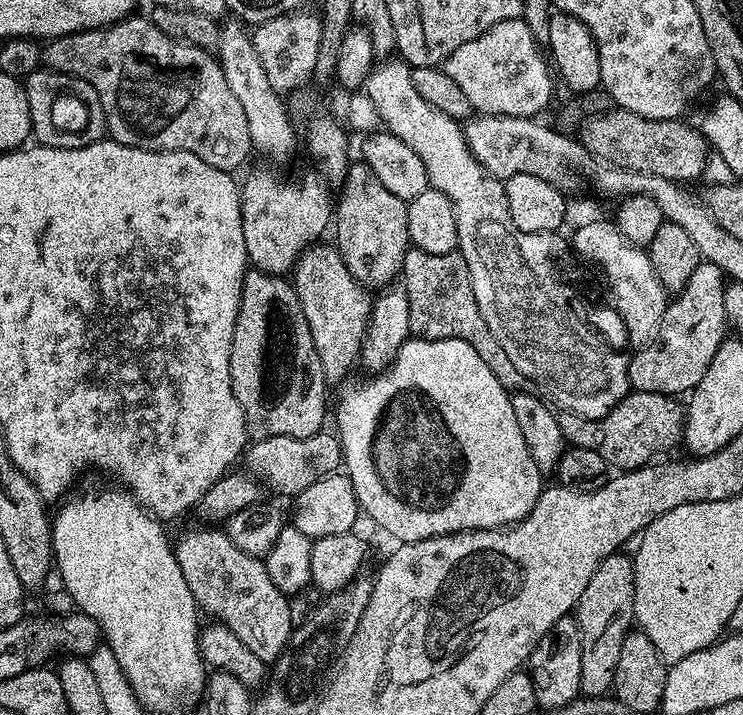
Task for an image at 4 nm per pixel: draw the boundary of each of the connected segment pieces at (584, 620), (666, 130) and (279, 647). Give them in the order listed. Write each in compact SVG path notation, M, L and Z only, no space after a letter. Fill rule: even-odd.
M617 550L594 570L594 578L586 582L582 598L574 609L576 625L580 627L582 642L582 682L580 690L584 696L606 696L613 691L618 670L618 654L622 642L633 631L634 614L634 570L636 565L631 555L623 556Z
M613 110L591 116L580 127L578 139L584 149L605 164L638 170L642 174L658 174L677 182L696 180L704 172L710 157L710 145L695 127L678 120L651 120L633 112Z
M216 526L192 528L174 544L176 561L182 566L182 578L190 586L197 605L209 612L213 621L227 626L238 634L258 658L274 662L292 639L294 627L291 624L289 597L284 595L270 578L263 559L238 550L230 542L227 531Z

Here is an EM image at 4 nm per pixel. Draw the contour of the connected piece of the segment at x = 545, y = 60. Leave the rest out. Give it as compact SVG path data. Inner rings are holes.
M522 18L498 22L478 38L458 46L442 67L470 98L470 106L486 116L536 118L552 100L550 60Z

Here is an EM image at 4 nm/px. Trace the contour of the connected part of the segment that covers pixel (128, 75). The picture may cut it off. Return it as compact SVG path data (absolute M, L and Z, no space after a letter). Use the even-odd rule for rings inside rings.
M133 14L124 20L119 20L116 24L108 25L107 28L91 28L85 32L51 37L43 45L42 64L45 69L77 76L85 80L90 86L94 86L94 90L102 102L107 135L111 139L117 140L119 144L125 144L131 148L150 150L151 152L189 152L198 158L202 158L202 162L210 162L210 166L230 173L235 173L237 171L236 167L248 155L253 155L254 149L250 138L250 126L246 126L246 114L243 112L238 98L234 98L233 92L230 91L230 86L226 86L226 74L222 74L219 59L211 51L188 44L185 40L175 40L166 34L162 34L162 30L158 30L158 26L154 26L147 15L139 16L139 14Z

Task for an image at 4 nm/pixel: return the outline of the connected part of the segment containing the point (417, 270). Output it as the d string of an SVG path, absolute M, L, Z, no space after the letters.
M409 247L404 259L402 283L410 302L410 333L421 340L454 340L461 335L460 324L468 328L473 318L479 317L478 302L474 298L474 286L470 282L470 270L461 252L450 254L426 254L426 250Z

